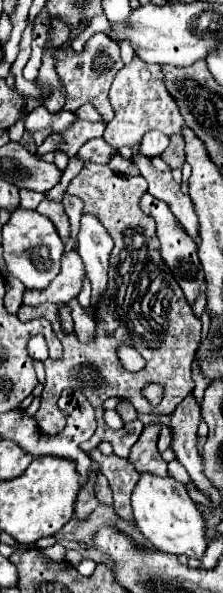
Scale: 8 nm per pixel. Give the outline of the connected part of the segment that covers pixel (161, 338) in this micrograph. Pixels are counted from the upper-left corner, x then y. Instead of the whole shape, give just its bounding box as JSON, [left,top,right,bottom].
[18,162,202,458]

